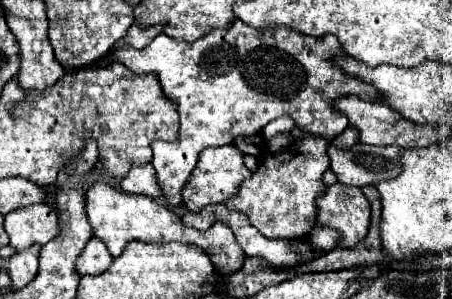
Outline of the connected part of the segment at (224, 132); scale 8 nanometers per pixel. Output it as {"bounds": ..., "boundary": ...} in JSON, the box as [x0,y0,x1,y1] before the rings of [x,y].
{"bounds":[90,22,380,206],"boundary":[[[234,22],[228,30],[212,30],[204,38],[196,42],[176,42],[174,38],[166,36],[164,32],[158,34],[146,48],[136,50],[134,46],[118,46],[112,48],[106,56],[96,60],[90,66],[98,66],[100,62],[122,62],[126,68],[130,68],[136,74],[156,74],[162,86],[164,96],[178,106],[180,112],[180,130],[176,140],[156,140],[152,142],[152,166],[156,168],[158,184],[166,196],[166,200],[176,206],[182,202],[182,190],[188,184],[192,170],[198,162],[198,156],[204,148],[210,146],[228,146],[234,144],[236,138],[248,138],[256,136],[268,122],[280,116],[290,116],[296,126],[314,136],[322,136],[328,140],[338,138],[346,128],[348,120],[334,110],[334,102],[344,94],[356,94],[366,100],[380,100],[376,90],[368,84],[364,84],[358,78],[352,78],[344,74],[338,66],[332,64],[332,58],[336,54],[342,54],[342,48],[338,40],[332,34],[326,34],[322,38],[312,38],[306,34],[298,34],[286,26],[282,28],[264,28],[256,30],[244,22]]]}

